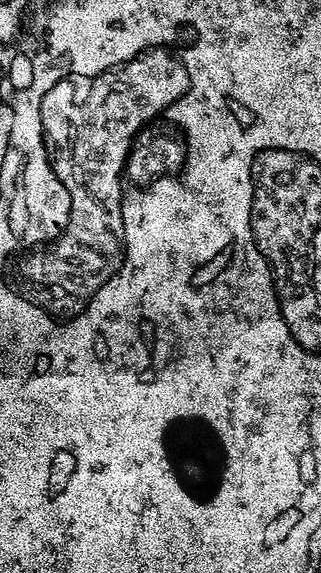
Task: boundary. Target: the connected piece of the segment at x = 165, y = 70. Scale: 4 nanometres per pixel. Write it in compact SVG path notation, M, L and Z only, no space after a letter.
M153 49L142 53L134 61L123 63L121 67L116 67L113 71L107 71L101 75L95 75L92 79L73 75L70 79L58 81L58 85L54 85L54 89L50 89L50 93L46 93L40 112L42 113L42 129L44 130L44 148L48 150L51 174L54 176L55 182L56 179L60 182L61 188L70 189L72 195L76 195L76 227L80 227L80 231L100 231L100 227L92 227L92 223L108 223L108 227L112 227L112 239L100 239L100 235L96 235L96 247L104 247L104 259L120 259L120 239L116 239L116 235L120 235L120 191L126 182L128 157L132 154L132 147L135 145L137 137L148 124L154 122L164 112L169 111L179 99L186 97L186 93L191 88L192 82L186 65L181 63L171 50Z

